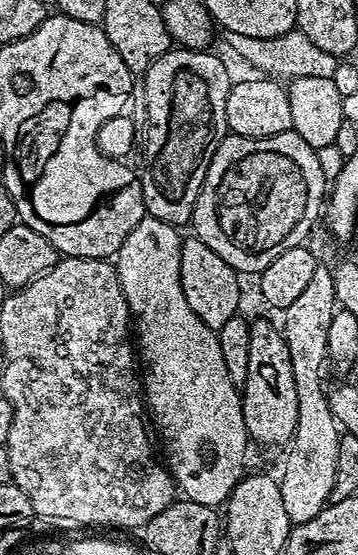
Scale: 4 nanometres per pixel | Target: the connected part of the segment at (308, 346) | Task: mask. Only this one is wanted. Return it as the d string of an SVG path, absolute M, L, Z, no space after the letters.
M321 263L315 267L312 281L299 298L283 311L281 328L289 347L298 413L295 436L278 482L285 511L293 525L307 522L319 514L332 498L333 487L338 482L337 458L342 434L329 407L327 389L323 387L323 369L326 370L328 362L329 328L337 306L334 272L330 266L325 267Z

